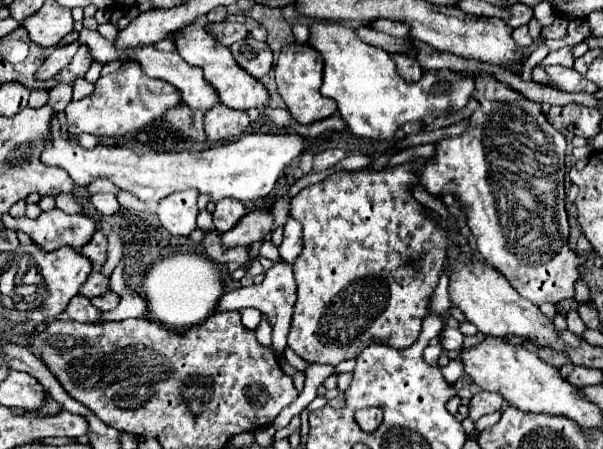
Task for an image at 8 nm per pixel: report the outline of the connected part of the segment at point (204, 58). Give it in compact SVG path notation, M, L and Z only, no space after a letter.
M205 16L201 20L195 20L193 24L177 30L173 34L173 44L187 64L203 68L203 78L215 88L217 96L221 98L221 102L225 106L235 108L235 110L249 110L249 108L263 108L269 102L269 92L261 86L261 82L255 80L253 76L249 76L243 68L239 68L231 50L221 46L215 40L215 36L211 36L207 32L207 18Z

